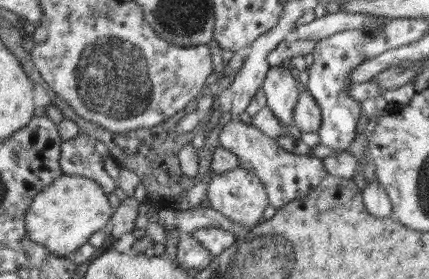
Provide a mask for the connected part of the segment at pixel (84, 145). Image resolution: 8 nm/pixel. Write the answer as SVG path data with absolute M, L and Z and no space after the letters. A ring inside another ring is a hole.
M81 134L70 141L63 140L59 164L64 174L93 179L108 195L116 192L117 185L104 170L102 156L95 151L95 143L93 137Z

